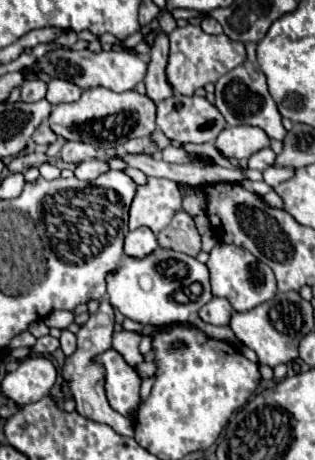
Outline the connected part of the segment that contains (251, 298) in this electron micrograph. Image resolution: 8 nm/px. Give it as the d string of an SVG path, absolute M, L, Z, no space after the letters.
M217 243L213 251L209 253L207 269L211 273L211 289L215 297L225 297L233 305L235 311L249 311L265 301L269 301L277 287L275 287L275 275L273 271L259 261L255 255L243 251L241 247L227 245L227 243Z

